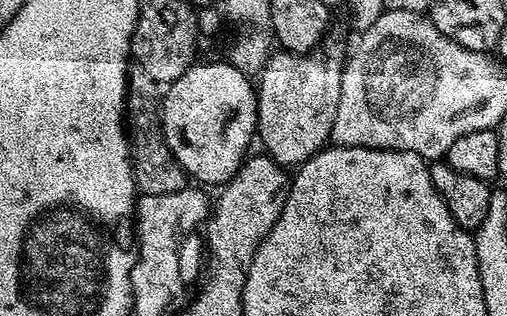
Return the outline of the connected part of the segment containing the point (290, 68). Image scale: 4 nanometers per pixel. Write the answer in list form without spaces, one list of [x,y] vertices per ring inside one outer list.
[[[327,45],[317,47],[311,53],[273,52],[258,74],[258,141],[264,144],[263,152],[281,167],[299,167],[329,144],[334,115],[338,115],[338,99],[342,95],[346,49],[340,45]]]

